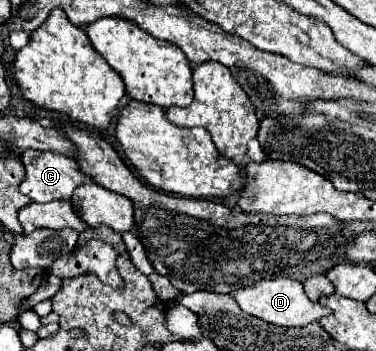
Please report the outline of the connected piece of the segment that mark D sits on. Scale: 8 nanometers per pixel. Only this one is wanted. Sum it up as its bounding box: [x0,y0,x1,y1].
[235,278,329,328]

